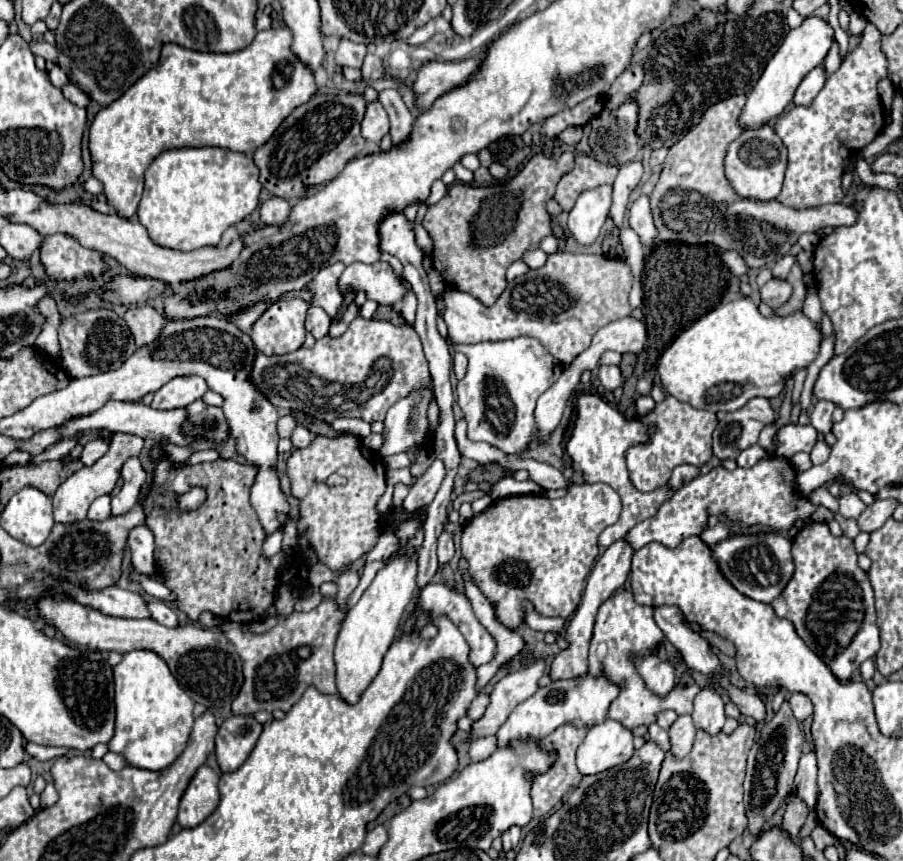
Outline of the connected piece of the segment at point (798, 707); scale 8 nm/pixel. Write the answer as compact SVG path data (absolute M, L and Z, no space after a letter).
M791 694L789 704L791 704L791 710L799 722L803 722L807 716L813 714L813 702L805 694Z

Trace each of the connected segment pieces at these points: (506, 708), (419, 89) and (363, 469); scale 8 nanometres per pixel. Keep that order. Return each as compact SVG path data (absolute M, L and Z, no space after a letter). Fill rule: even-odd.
M533 660L531 664L513 670L505 678L501 678L491 692L491 704L485 716L473 724L469 740L477 736L495 734L507 720L507 716L513 712L513 708L525 702L529 696L533 696L533 692L539 688L537 682L543 676L543 672L545 672L545 660Z
M467 58L461 62L425 62L417 70L417 78L411 86L415 94L415 106L419 110L427 110L443 92L465 84L479 68L479 62L479 58Z
M343 432L335 438L315 436L307 448L295 450L289 456L287 474L291 480L291 494L299 500L297 534L307 538L319 562L337 572L375 546L379 536L379 514L375 510L375 502L387 486L385 466L379 456L365 450L355 434ZM331 474L343 476L347 484L329 486L325 480Z

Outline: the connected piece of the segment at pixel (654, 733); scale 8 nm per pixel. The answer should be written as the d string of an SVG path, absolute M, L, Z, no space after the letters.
M657 724L649 726L649 740L651 740L651 742L655 742L655 744L657 744L659 748L663 748L663 750L669 750L669 748L671 748L669 734L667 734L663 728L659 728Z

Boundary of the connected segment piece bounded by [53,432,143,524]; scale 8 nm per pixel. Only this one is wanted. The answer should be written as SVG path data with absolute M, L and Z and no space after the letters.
M115 432L111 442L109 442L109 450L105 456L101 456L93 466L83 466L81 470L77 470L71 478L67 478L57 492L53 494L53 514L55 514L55 522L63 522L63 524L71 524L77 520L83 520L87 516L87 510L91 506L91 502L97 496L103 494L111 494L111 490L115 488L117 480L121 478L121 468L131 456L137 456L143 448L143 438L139 436L129 436L129 434L119 434Z

